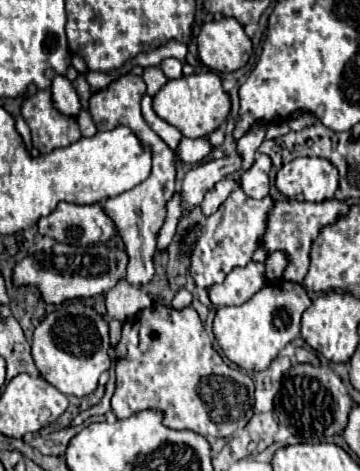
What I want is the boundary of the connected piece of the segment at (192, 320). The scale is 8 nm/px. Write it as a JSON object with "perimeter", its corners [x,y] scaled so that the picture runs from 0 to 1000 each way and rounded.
{"perimeter":[[[428,648],[417,656],[400,656],[389,665],[378,665],[367,677],[356,677],[344,686],[344,699],[339,699],[339,720],[322,737],[322,834],[311,843],[311,873],[328,890],[350,890],[361,885],[367,877],[383,877],[394,868],[439,868],[456,877],[456,898],[461,907],[478,907],[478,911],[528,911],[528,915],[544,915],[567,928],[639,928],[650,924],[661,911],[678,911],[689,902],[689,894],[700,890],[706,881],[706,809],[694,796],[678,796],[672,788],[661,783],[644,783],[639,775],[622,771],[622,762],[600,749],[578,707],[567,703],[567,690],[544,665],[544,656],[533,652],[517,652],[506,660],[494,656],[478,656],[478,652],[461,652],[461,648]]]}

